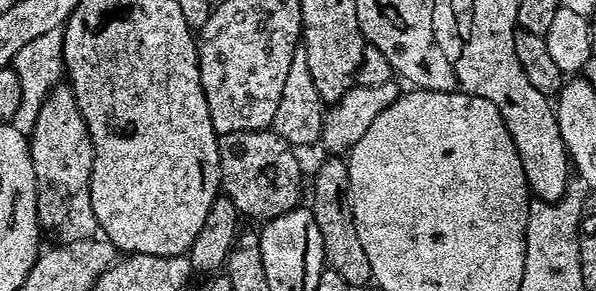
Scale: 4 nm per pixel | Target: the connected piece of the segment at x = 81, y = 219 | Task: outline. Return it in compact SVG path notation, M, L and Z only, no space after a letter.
M67 84L54 85L43 100L39 114L35 116L33 130L27 137L37 185L37 223L48 237L50 234L58 243L74 244L90 241L99 230L95 220L95 208L91 208L91 188L89 187L93 171L93 145L89 129L79 112L71 87Z

